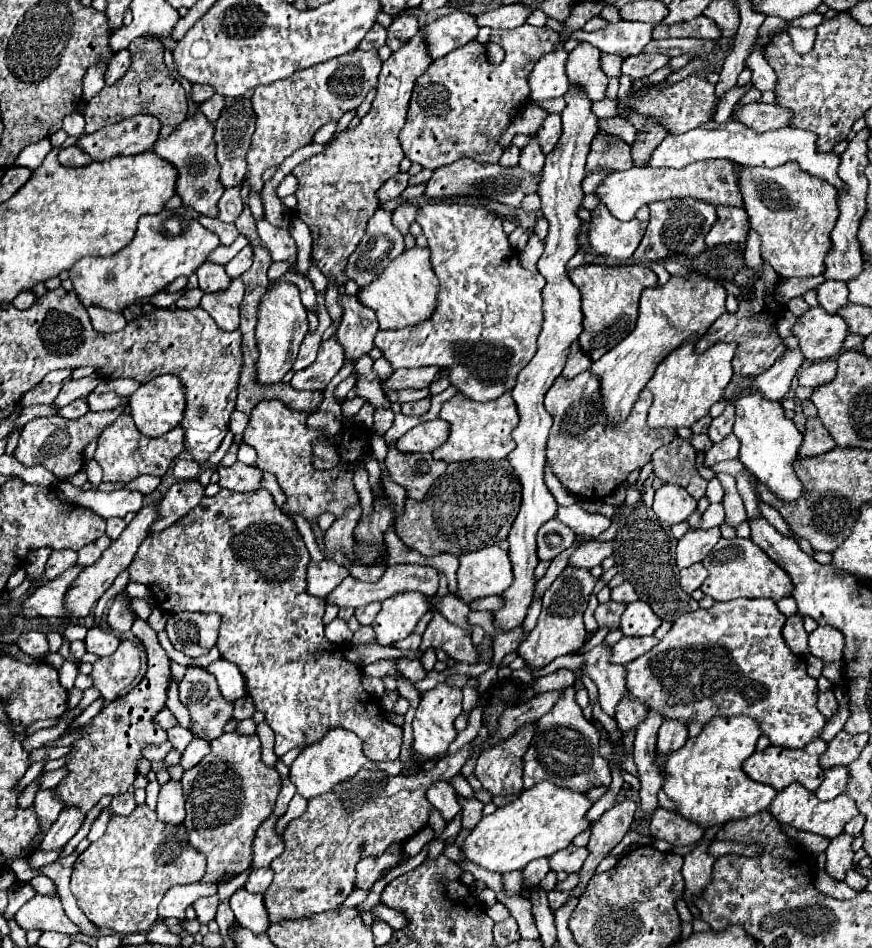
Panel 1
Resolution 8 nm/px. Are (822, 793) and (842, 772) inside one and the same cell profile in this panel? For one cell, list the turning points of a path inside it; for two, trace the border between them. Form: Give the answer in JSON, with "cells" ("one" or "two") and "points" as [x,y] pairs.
{"cells":"one","points":[[830,782]]}

